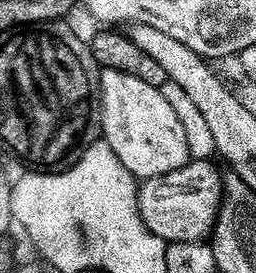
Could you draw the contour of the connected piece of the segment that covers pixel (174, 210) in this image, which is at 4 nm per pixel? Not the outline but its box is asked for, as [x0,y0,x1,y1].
[138,158,224,241]

